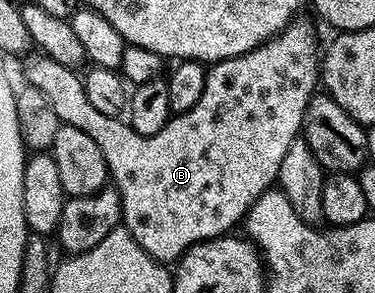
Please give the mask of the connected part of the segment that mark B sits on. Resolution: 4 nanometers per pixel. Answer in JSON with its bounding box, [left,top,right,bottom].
[22,17,322,265]

